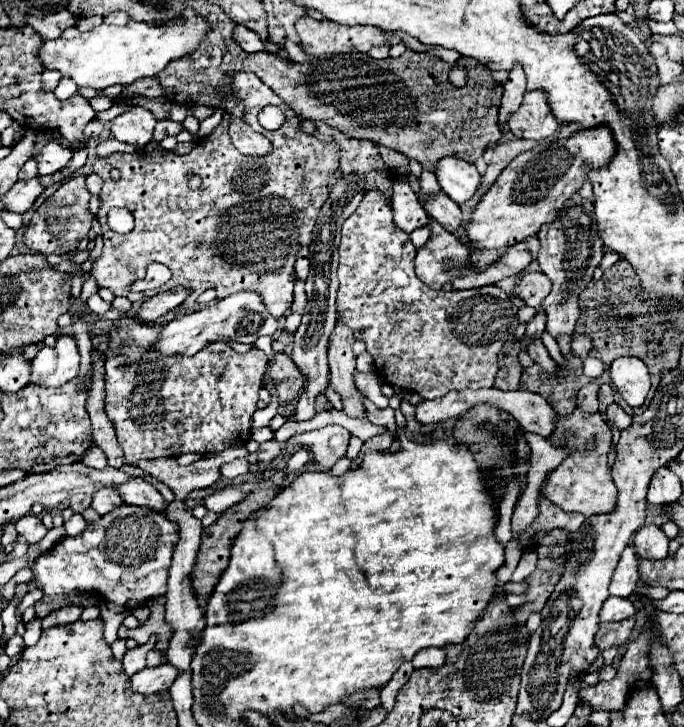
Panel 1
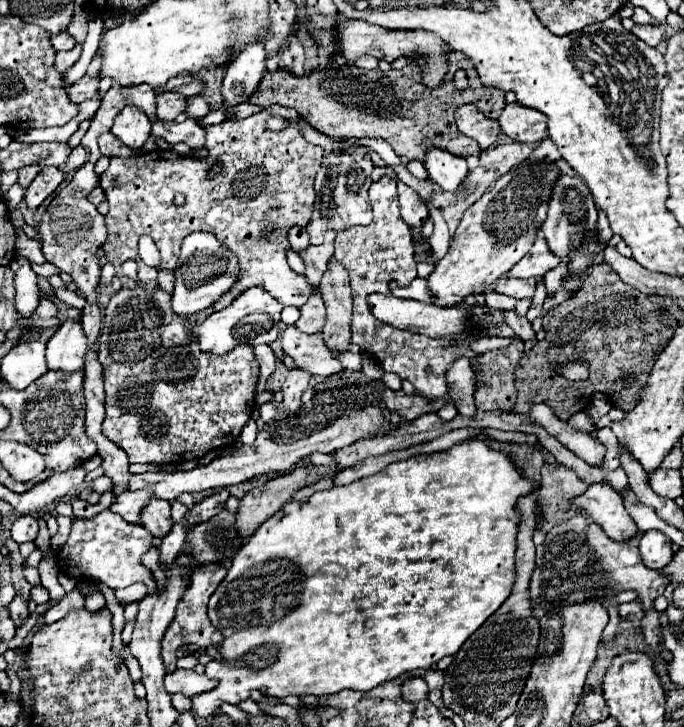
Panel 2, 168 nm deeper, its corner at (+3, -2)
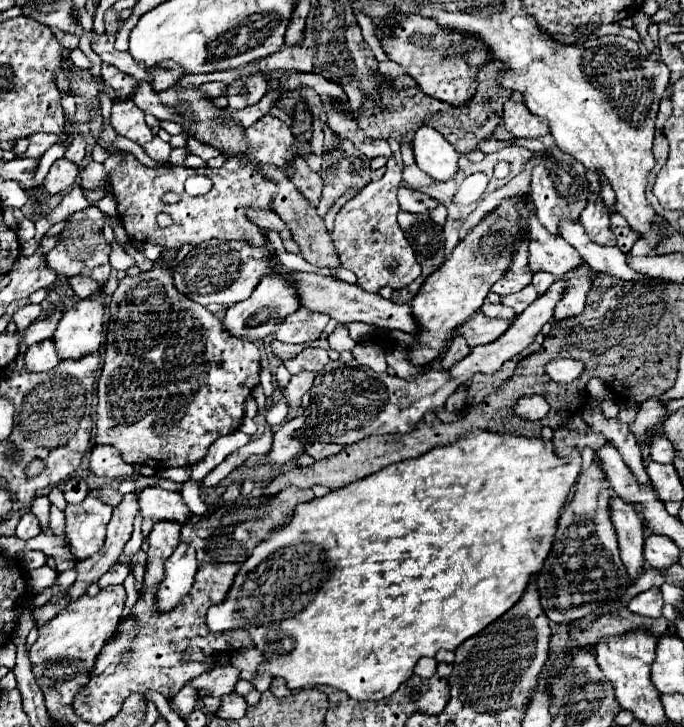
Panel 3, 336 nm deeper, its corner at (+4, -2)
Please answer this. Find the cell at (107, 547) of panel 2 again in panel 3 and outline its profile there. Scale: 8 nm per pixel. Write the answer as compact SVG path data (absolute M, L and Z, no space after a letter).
M90 491L78 505L66 507L66 539L72 555L82 561L104 545L106 525L112 517L112 507L100 501L98 491Z

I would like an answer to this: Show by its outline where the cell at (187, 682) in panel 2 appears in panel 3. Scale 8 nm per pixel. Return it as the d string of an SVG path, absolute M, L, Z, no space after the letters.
M228 665L228 667L214 667L212 673L200 675L200 679L194 679L190 685L198 687L200 701L208 695L220 699L234 691L238 679L240 679L240 669L234 665Z

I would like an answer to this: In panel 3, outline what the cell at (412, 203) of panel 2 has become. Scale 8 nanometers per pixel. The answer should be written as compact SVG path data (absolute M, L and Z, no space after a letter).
M408 187L398 189L398 201L400 201L400 209L408 213L428 213L438 205L436 199Z

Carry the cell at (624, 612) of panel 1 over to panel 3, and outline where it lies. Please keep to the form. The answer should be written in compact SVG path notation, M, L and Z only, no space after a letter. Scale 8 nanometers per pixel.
M652 587L640 595L636 595L630 603L628 609L636 611L636 615L644 615L644 617L660 617L662 615L662 593L658 587Z

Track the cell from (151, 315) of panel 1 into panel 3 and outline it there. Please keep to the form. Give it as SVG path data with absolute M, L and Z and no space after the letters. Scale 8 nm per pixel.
M248 239L204 241L198 247L192 247L192 251L184 257L184 261L174 269L174 283L184 295L188 295L188 299L200 305L220 303L230 307L252 295L262 277L266 277L272 271L276 257L278 251L270 243L264 247L254 247Z

